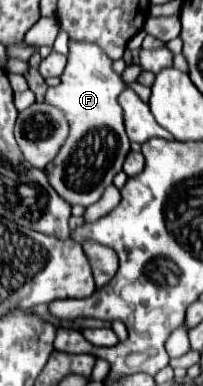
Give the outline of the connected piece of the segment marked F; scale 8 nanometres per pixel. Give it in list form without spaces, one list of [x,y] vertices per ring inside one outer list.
[[[69,42],[69,58],[65,72],[61,74],[61,84],[49,88],[45,102],[63,110],[71,130],[67,142],[61,146],[53,162],[45,166],[47,180],[51,188],[67,200],[71,206],[91,206],[95,204],[103,190],[113,182],[113,176],[121,170],[125,156],[129,154],[129,138],[123,126],[123,110],[117,102],[119,94],[133,84],[127,84],[121,74],[113,70],[113,60],[97,46],[89,42]]]

